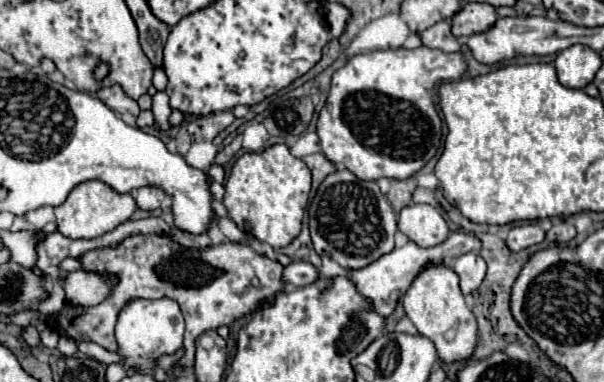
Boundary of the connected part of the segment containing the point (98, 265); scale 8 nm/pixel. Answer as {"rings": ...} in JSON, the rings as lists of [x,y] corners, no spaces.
{"rings":[[[133,234],[121,240],[117,246],[89,250],[79,256],[81,268],[85,272],[95,272],[101,276],[117,276],[117,284],[111,294],[97,306],[75,306],[65,304],[63,310],[51,316],[51,328],[63,336],[79,340],[95,342],[109,352],[117,352],[115,340],[115,322],[121,308],[133,298],[159,300],[171,298],[179,304],[183,318],[187,322],[187,340],[183,342],[185,354],[175,366],[193,366],[195,360],[195,338],[201,336],[209,328],[219,328],[223,324],[231,324],[253,312],[263,300],[273,298],[283,290],[281,272],[283,266],[275,260],[269,260],[251,250],[251,246],[243,242],[227,242],[217,246],[207,246],[201,250],[183,248],[181,246],[181,262],[179,262],[179,244],[165,234]]]}

